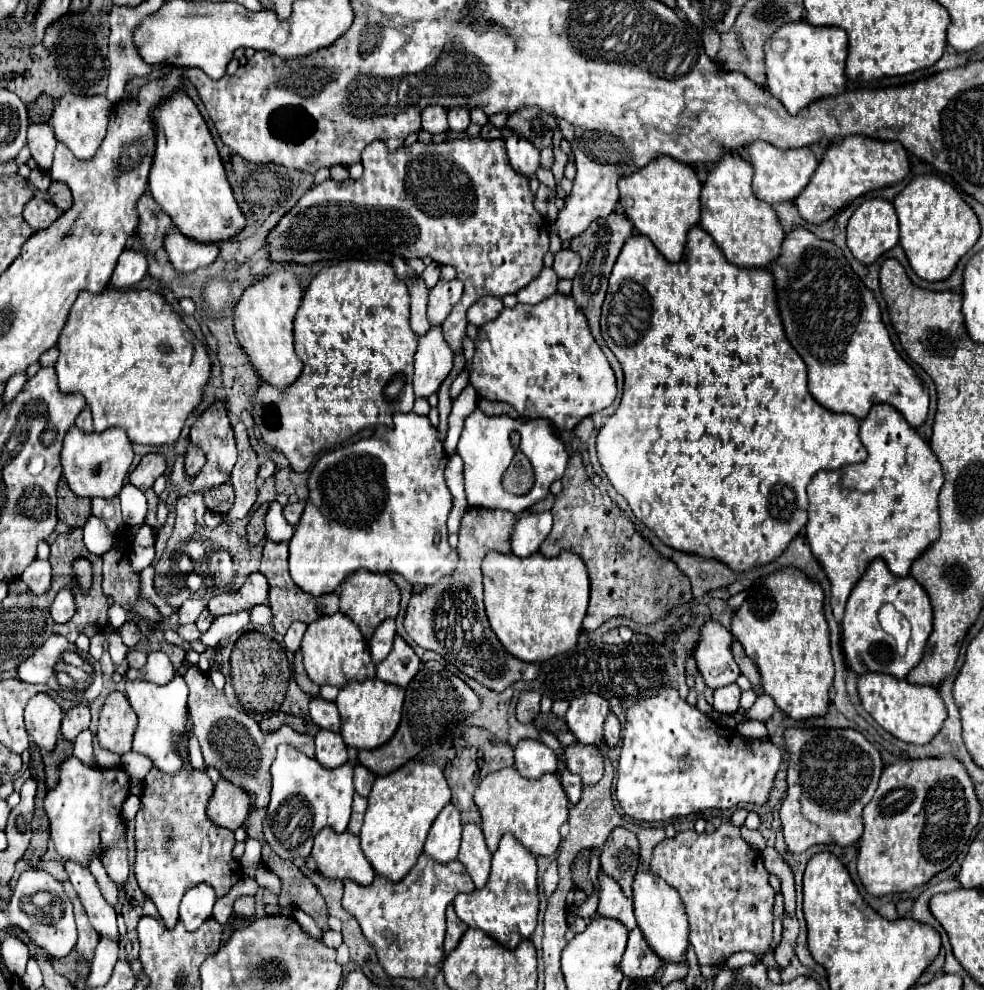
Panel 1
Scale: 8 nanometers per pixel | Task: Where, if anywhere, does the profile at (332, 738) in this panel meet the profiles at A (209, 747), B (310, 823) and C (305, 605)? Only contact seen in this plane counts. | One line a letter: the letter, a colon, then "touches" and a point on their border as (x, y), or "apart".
A: touches (314, 745)
B: touches (328, 767)
C: apart

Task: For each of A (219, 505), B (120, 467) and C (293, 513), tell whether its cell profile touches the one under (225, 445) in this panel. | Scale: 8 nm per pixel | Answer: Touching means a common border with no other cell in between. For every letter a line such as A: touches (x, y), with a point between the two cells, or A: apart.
A: touches (214, 487)
B: apart
C: apart

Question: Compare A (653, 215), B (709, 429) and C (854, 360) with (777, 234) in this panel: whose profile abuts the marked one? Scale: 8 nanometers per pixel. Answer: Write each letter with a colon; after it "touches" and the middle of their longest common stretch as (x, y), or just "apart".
A: touches (700, 203)
B: touches (725, 256)
C: touches (780, 251)

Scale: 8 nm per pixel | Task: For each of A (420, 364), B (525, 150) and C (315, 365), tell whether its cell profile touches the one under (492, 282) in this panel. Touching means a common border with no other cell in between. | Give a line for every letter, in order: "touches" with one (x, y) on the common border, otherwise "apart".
A: touches (445, 340)
B: touches (509, 161)
C: touches (350, 258)

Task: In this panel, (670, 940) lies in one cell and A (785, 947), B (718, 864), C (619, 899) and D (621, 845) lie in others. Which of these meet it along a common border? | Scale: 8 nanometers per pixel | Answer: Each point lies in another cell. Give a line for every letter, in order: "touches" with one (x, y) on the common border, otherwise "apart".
A: apart
B: touches (679, 897)
C: touches (634, 912)
D: touches (632, 881)

